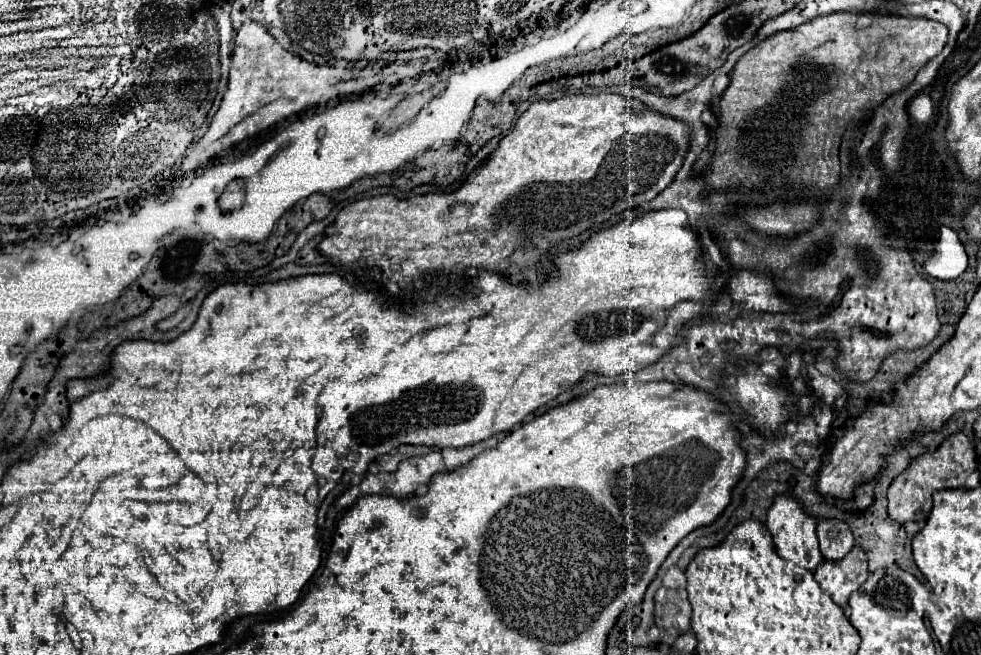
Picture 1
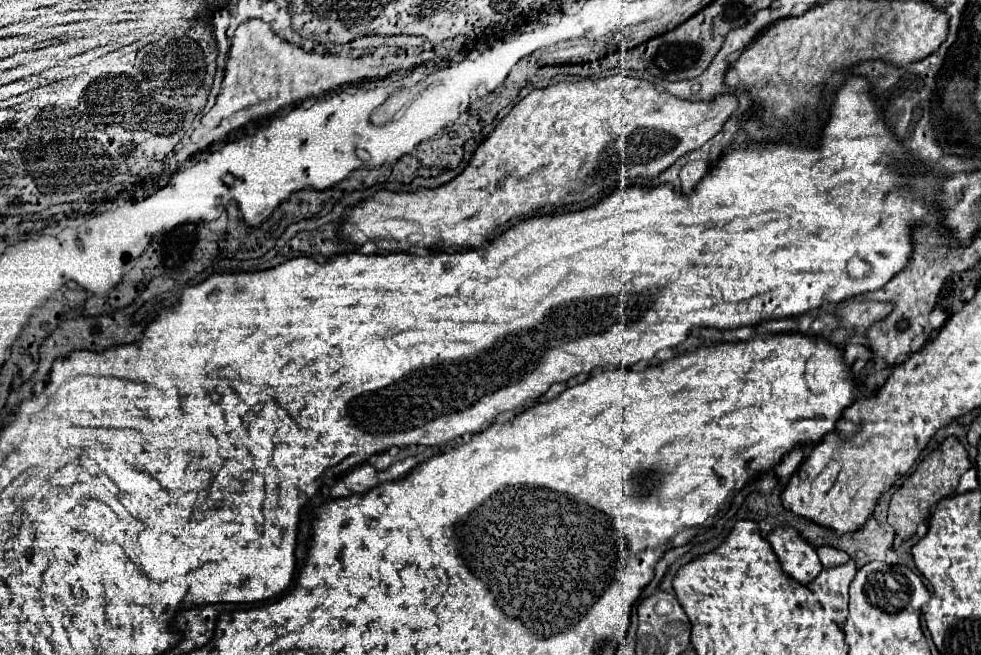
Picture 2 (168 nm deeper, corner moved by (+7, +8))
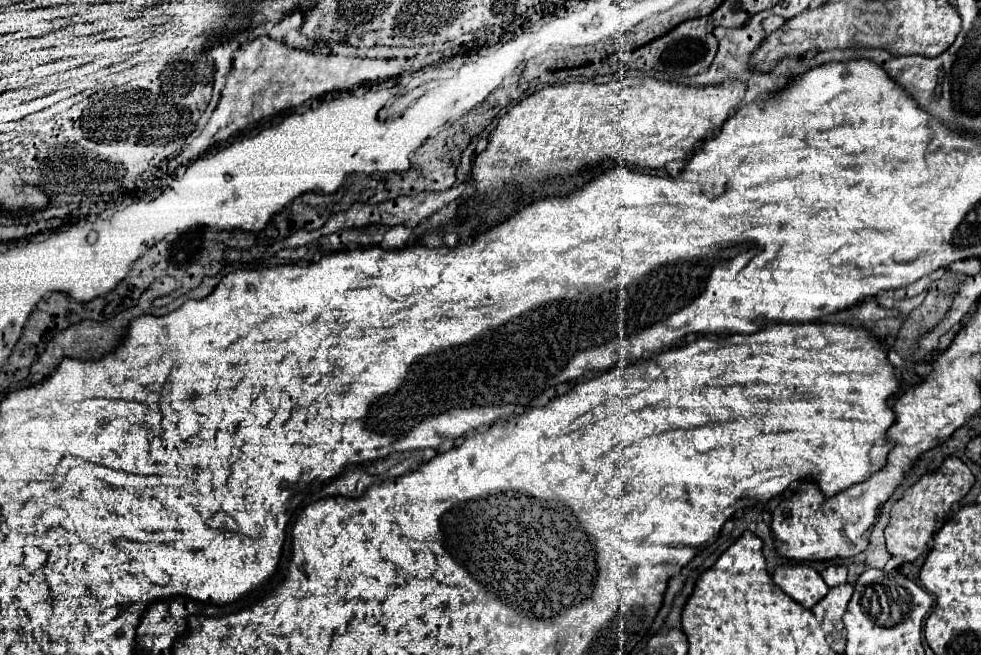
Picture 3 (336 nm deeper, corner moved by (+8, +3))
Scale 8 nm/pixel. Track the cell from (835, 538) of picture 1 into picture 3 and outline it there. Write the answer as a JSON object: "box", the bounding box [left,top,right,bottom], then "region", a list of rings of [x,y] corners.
{"box":[822,565,846,587],"region":[[[828,565],[822,571],[822,579],[826,581],[828,587],[836,587],[846,583],[846,565]]]}

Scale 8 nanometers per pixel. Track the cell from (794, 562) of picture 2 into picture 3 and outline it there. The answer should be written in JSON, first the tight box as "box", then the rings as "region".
{"box":[772,563,828,609],"region":[[[788,563],[778,565],[772,579],[782,591],[786,591],[806,609],[814,607],[814,603],[818,603],[828,593],[828,585],[808,563],[798,563],[798,567],[792,567]]]}

